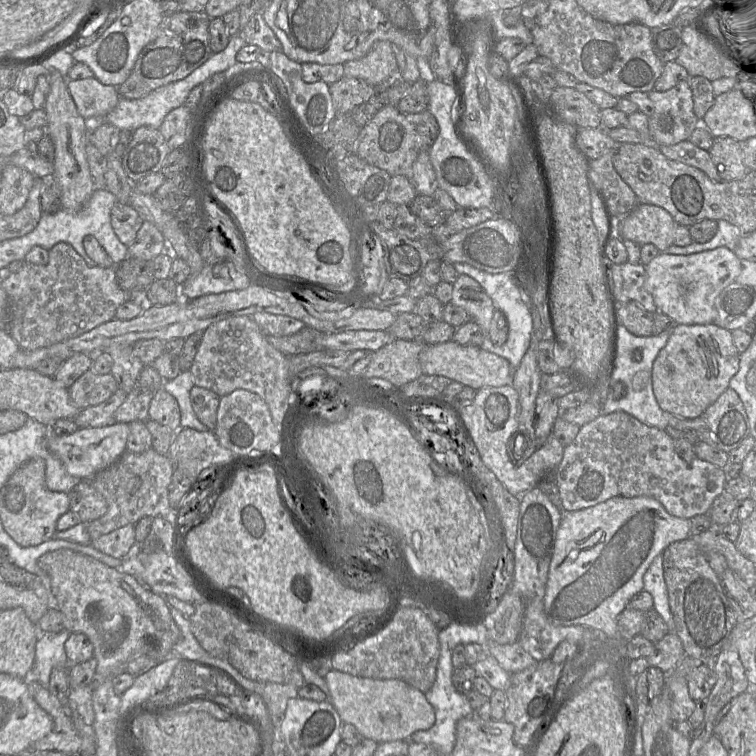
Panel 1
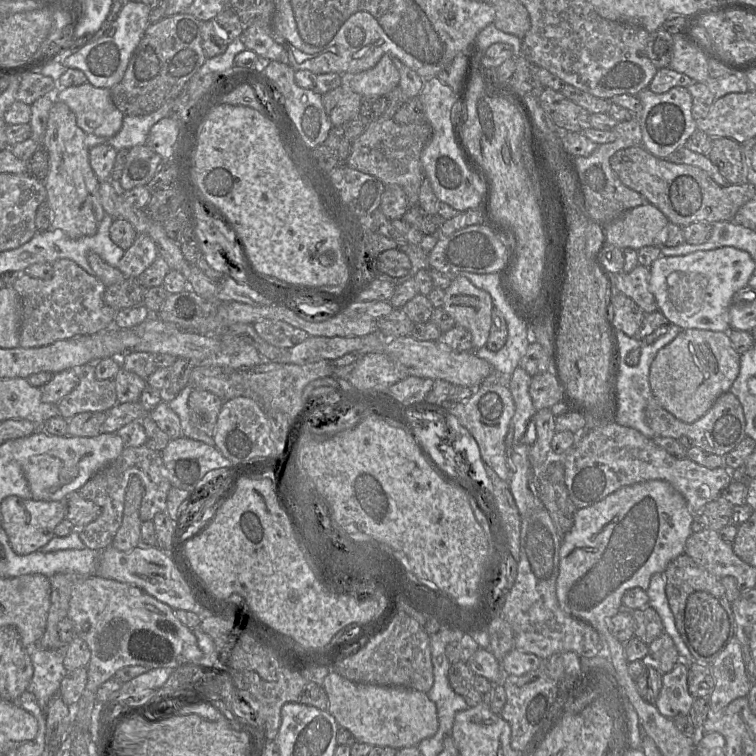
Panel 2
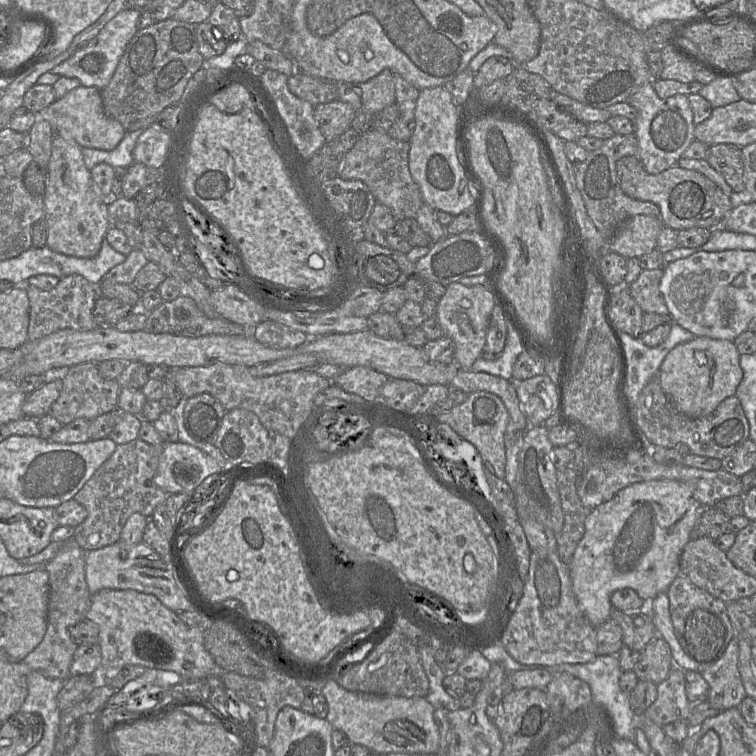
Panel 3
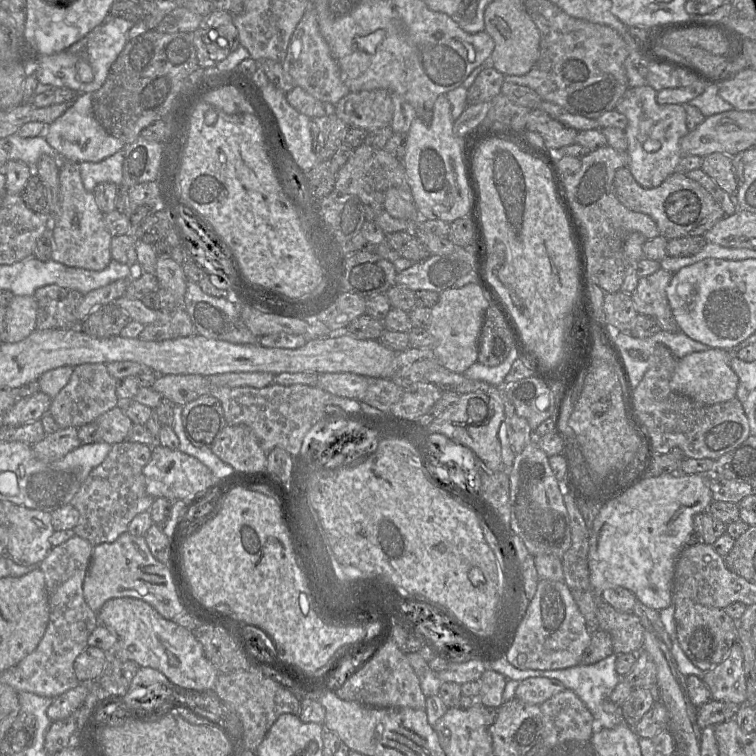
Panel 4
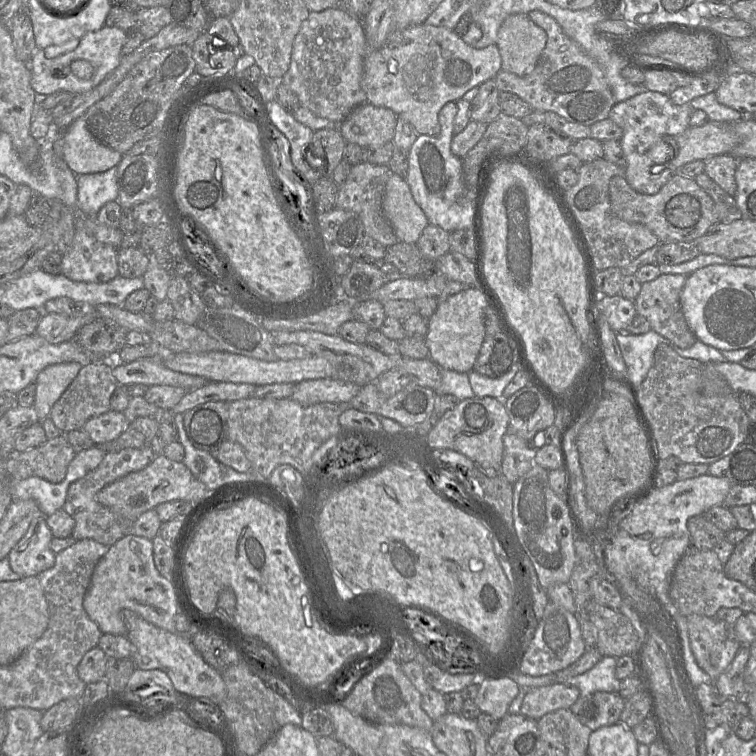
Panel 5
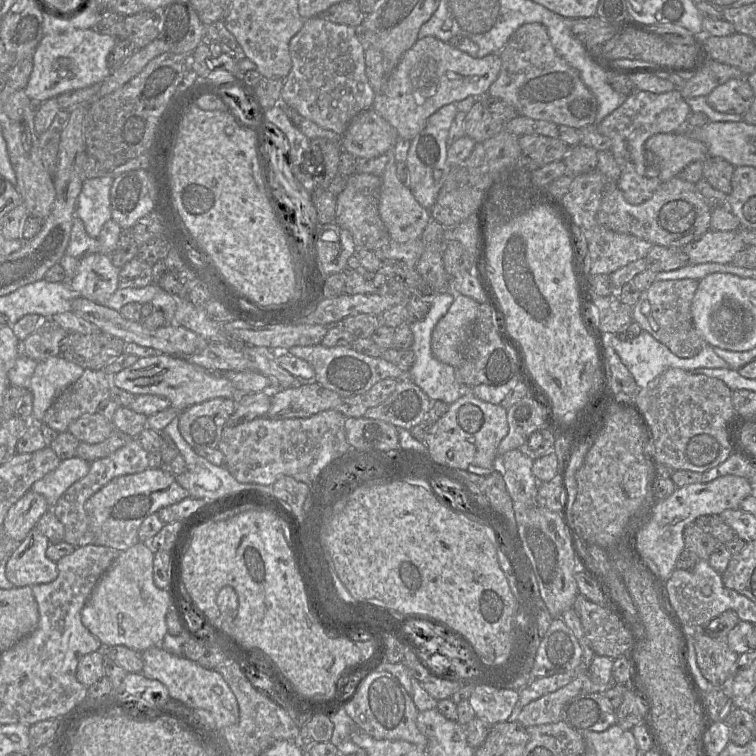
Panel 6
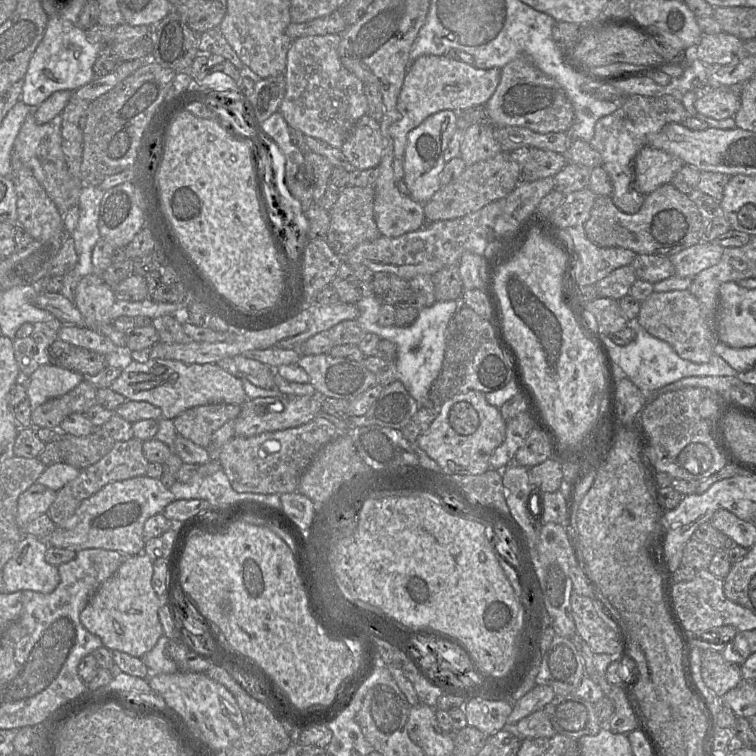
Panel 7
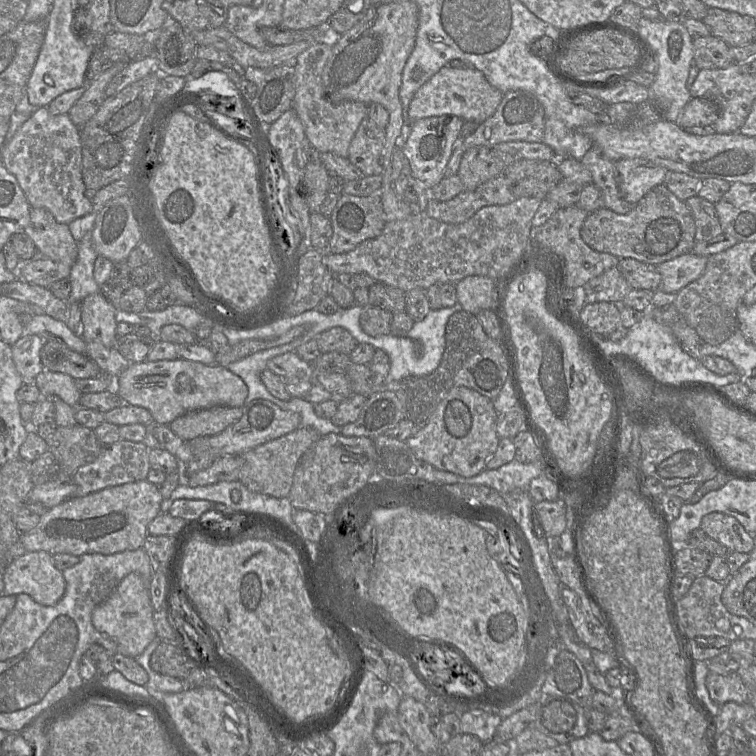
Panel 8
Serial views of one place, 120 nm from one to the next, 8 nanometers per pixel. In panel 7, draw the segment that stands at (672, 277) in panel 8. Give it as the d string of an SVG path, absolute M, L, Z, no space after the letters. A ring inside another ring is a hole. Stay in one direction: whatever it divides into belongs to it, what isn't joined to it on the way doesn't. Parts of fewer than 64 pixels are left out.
M700 241L668 257L675 267L676 276L681 278L694 277L704 269L717 264L724 249L713 241Z

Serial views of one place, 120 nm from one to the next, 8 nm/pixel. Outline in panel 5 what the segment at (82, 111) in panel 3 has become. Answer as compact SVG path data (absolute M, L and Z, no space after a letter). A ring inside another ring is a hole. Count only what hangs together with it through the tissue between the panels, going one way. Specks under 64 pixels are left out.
M86 113L61 134L61 158L75 175L101 173L118 166L120 153L100 143L92 135Z

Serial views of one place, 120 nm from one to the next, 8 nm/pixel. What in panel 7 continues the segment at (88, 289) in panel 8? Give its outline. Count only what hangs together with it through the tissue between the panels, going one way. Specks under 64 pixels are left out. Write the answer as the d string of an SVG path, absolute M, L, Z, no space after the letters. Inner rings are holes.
M84 186L80 193L79 220L71 237L78 255L78 262L73 271L81 278L95 272L92 252L100 239L98 228L100 205L105 192L98 186Z

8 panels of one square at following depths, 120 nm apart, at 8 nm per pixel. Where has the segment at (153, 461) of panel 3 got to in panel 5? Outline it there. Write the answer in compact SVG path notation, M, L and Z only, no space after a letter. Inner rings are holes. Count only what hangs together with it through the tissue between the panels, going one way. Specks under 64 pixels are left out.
M148 444L141 448L107 451L101 463L93 471L72 483L68 488L63 506L63 509L75 520L72 536L76 540L93 539L106 546L112 546L123 536L130 533L132 523L135 520L129 520L110 508L101 505L96 501L96 494L104 486L127 474L144 469L154 458L155 455Z

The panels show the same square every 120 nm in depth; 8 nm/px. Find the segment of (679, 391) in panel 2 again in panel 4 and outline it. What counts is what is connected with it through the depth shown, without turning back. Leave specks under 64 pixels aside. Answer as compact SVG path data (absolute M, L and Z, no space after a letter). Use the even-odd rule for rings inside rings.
M715 348L688 354L678 360L670 387L701 404L713 405L731 400L736 397L739 379L730 367L730 359L731 352Z

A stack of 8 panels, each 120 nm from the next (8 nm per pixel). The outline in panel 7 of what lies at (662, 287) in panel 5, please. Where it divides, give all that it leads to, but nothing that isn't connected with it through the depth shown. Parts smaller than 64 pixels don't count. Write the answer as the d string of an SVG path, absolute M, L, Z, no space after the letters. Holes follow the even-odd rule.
M689 290L652 292L640 304L637 324L667 342L681 358L690 362L707 363L714 354L716 337L705 321L698 299Z

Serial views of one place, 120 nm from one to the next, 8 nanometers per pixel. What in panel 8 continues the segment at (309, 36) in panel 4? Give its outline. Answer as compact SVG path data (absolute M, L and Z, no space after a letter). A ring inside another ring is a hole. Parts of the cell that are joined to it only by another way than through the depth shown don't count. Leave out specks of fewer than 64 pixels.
M316 40L295 59L295 95L292 108L303 124L307 140L317 151L348 157L349 145L360 123L367 117L368 105L357 101L334 103L326 97L322 73L331 56L332 46L333 40Z

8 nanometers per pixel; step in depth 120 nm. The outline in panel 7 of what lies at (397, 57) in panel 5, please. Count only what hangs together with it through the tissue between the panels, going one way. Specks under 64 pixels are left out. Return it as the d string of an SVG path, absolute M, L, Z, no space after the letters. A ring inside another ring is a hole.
M423 55L408 69L397 101L399 120L390 127L394 143L394 158L403 159L408 134L428 116L442 110L461 111L476 105L485 105L495 92L501 78L501 69L479 69L474 65L449 58L447 55Z

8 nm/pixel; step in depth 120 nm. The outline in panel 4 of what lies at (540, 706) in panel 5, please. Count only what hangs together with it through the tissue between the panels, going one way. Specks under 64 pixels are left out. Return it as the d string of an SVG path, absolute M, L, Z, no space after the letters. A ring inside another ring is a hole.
M529 677L519 682L515 698L527 704L541 705L547 699L565 689L565 686L557 679Z

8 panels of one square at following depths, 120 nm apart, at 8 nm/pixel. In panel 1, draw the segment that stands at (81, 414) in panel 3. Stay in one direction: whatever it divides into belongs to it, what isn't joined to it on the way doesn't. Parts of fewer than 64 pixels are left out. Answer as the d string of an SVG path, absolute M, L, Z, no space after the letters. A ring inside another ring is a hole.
M89 369L68 388L68 391L73 404L82 410L105 402L118 388L111 373L96 375Z

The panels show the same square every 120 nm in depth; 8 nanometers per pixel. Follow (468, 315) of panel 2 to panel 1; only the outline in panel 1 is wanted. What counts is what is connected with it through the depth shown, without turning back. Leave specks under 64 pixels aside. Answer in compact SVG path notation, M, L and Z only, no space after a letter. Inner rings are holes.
M459 275L453 284L452 303L464 308L472 320L489 337L495 307L483 287L467 275Z

